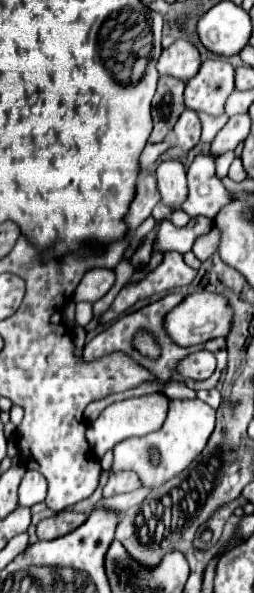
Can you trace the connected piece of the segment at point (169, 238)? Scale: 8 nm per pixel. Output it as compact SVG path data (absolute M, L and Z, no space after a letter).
M195 217L186 227L178 229L168 220L156 223L156 239L152 245L154 251L178 251L186 253L192 249L192 243L198 235L208 233L212 229L212 220L208 217Z

